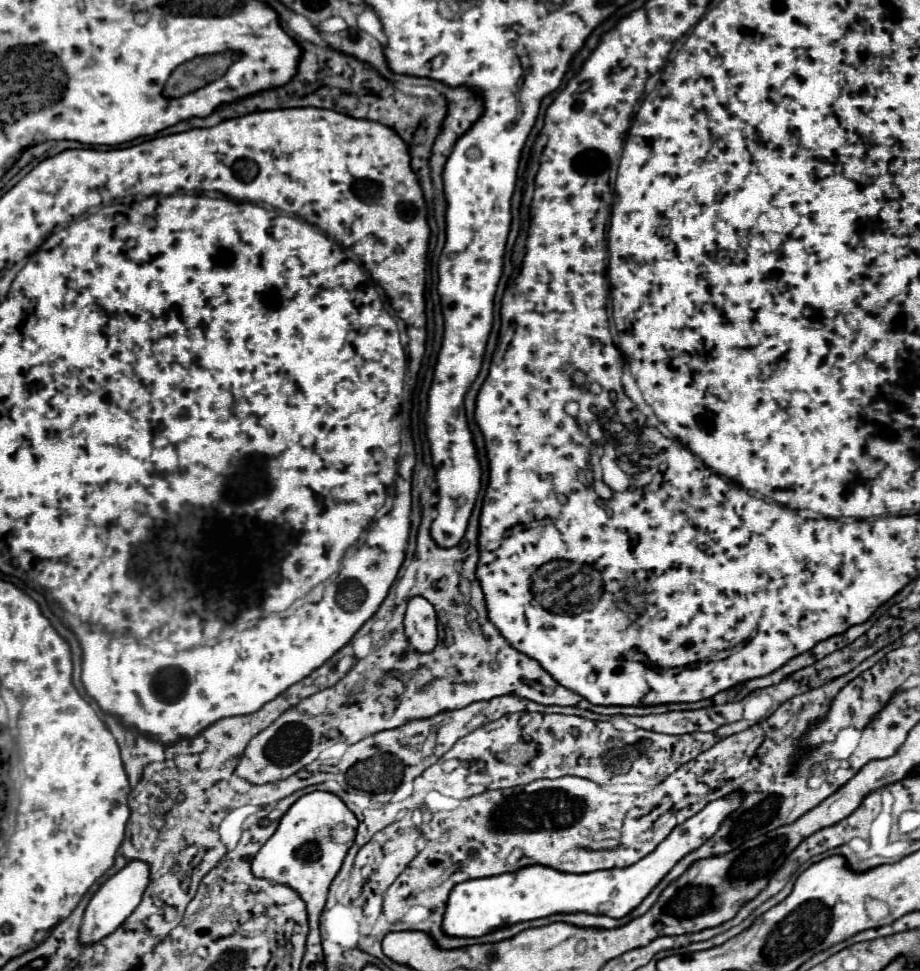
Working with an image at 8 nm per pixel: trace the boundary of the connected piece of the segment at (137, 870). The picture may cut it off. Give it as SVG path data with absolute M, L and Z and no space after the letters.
M138 860L136 862L130 862L118 874L114 874L112 878L108 878L100 886L100 890L92 896L92 900L88 902L88 906L86 906L86 912L84 912L84 918L82 918L82 926L80 926L80 934L78 934L78 942L80 944L94 944L94 942L110 936L114 930L118 930L122 926L122 922L140 904L148 880L150 880L148 864L138 862Z

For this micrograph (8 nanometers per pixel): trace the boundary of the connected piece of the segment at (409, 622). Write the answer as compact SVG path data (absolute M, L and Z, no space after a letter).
M414 596L408 600L406 616L404 616L404 628L410 644L418 652L432 652L436 646L436 612L432 604L422 598Z

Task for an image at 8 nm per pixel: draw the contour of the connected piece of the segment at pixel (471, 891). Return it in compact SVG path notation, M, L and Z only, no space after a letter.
M734 792L726 798L710 802L704 810L678 824L654 852L638 860L628 868L598 870L590 874L564 874L546 866L528 866L518 872L466 880L456 884L450 892L448 906L442 920L442 932L456 938L478 938L496 928L504 928L516 922L528 922L536 918L546 918L552 914L604 914L610 918L624 918L632 912L654 888L656 884L682 860L686 854L700 848L724 822L724 818L736 810L742 802L742 794Z

